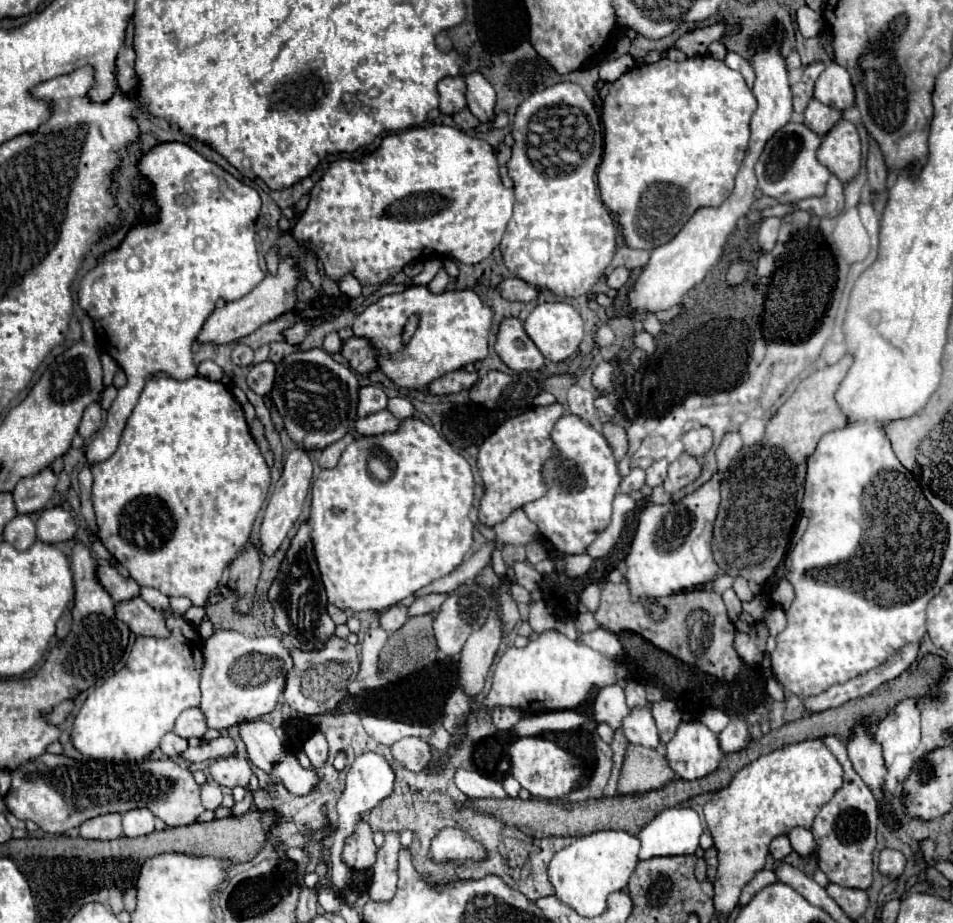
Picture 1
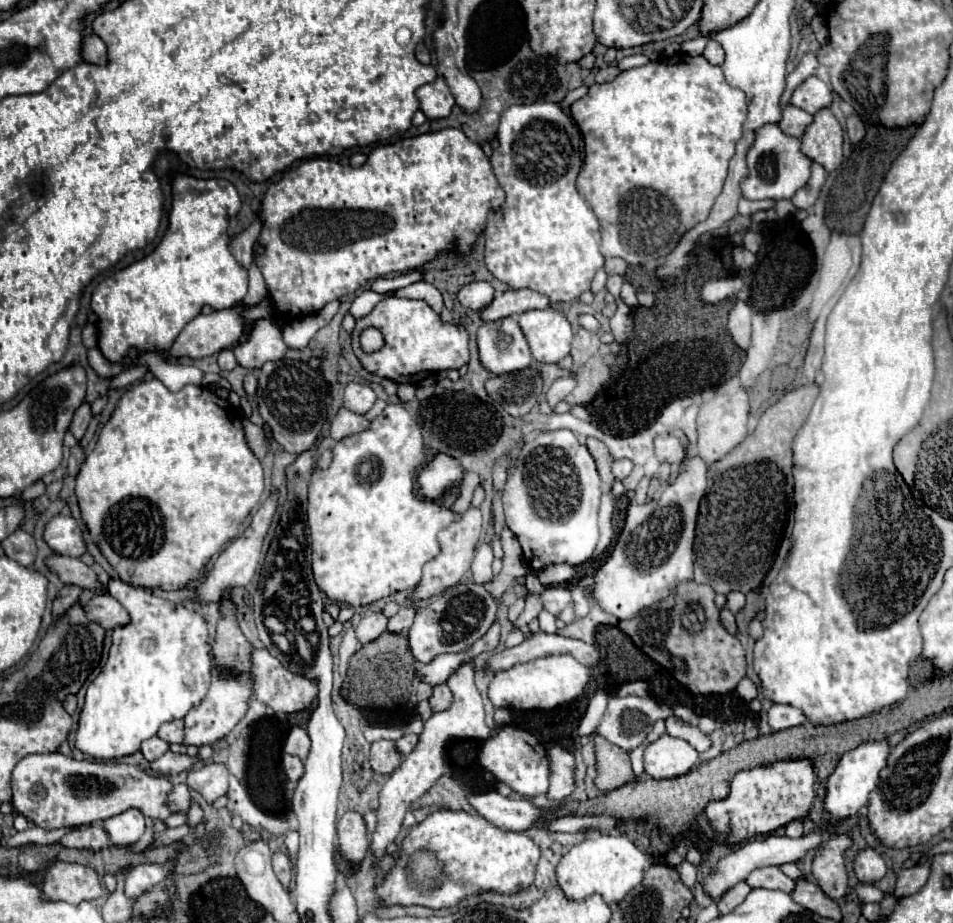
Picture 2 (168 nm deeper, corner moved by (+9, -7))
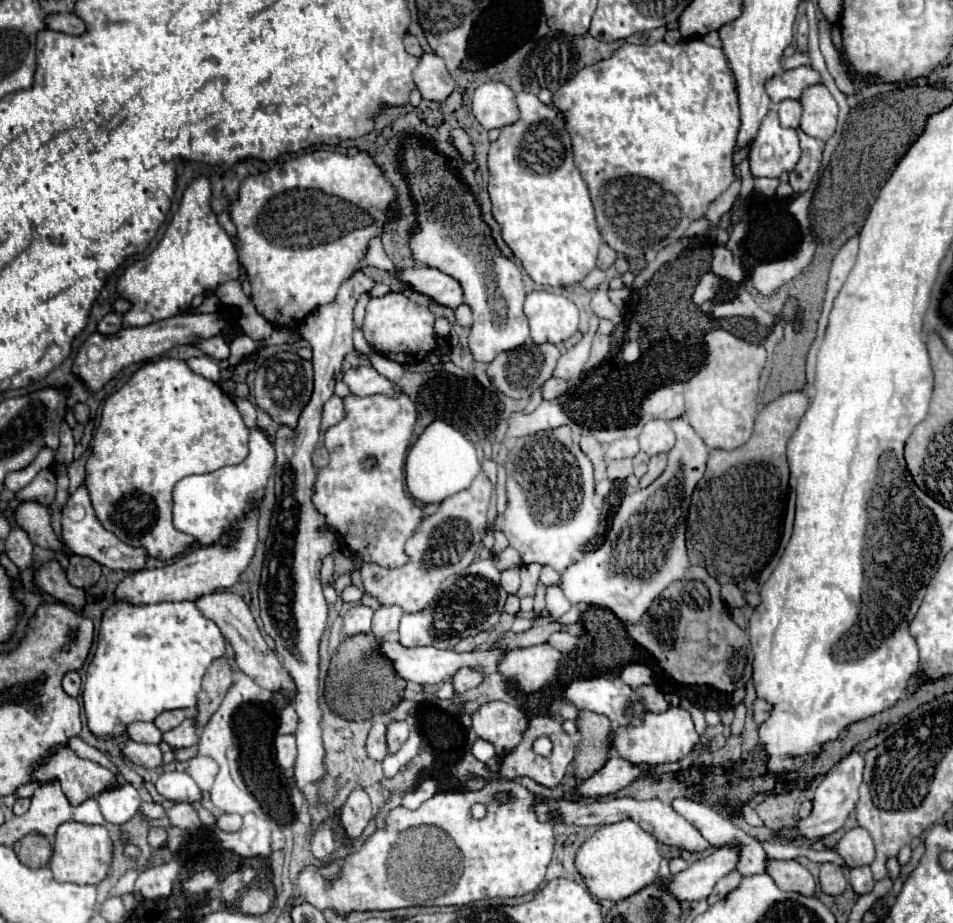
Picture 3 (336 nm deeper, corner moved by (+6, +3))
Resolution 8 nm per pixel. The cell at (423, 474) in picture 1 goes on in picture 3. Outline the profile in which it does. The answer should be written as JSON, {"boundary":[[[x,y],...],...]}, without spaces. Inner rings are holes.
{"boundary":[[[347,395],[343,405],[343,421],[325,431],[329,465],[317,471],[313,503],[337,529],[341,543],[363,561],[401,567],[409,561],[403,545],[423,519],[421,507],[415,507],[405,491],[405,457],[417,419],[415,403],[407,395]]]}

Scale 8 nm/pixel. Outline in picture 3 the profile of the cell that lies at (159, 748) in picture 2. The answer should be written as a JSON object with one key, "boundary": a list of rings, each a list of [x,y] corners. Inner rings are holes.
{"boundary":[[[143,721],[131,723],[127,725],[127,735],[139,743],[155,743],[155,745],[161,743],[161,731],[153,723],[143,723]]]}

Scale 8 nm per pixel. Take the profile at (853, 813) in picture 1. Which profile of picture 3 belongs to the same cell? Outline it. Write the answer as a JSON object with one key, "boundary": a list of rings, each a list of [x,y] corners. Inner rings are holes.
{"boundary":[[[823,863],[819,871],[819,883],[821,891],[827,895],[841,895],[845,891],[847,879],[843,875],[843,869],[833,863]]]}

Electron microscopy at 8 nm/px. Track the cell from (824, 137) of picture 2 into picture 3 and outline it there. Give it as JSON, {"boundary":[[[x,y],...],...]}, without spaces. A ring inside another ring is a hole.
{"boundary":[[[823,83],[809,85],[803,89],[799,103],[803,105],[801,129],[811,137],[827,141],[837,127],[837,103],[829,89]]]}

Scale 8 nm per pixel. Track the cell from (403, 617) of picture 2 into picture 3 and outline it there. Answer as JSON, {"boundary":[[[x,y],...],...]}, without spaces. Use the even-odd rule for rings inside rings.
{"boundary":[[[397,605],[379,607],[373,613],[371,633],[379,641],[397,641],[399,639],[398,627],[401,615],[403,615],[403,609],[397,609]]]}

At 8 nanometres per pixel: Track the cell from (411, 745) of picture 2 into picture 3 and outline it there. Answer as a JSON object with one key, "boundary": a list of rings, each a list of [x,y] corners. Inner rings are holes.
{"boundary":[[[395,721],[395,723],[387,725],[387,751],[389,751],[389,755],[397,753],[399,747],[407,741],[407,737],[409,737],[407,721]]]}

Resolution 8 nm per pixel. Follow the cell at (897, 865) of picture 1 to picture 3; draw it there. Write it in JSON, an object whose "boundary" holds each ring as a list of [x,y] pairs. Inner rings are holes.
{"boundary":[[[849,829],[833,847],[845,861],[847,867],[861,867],[861,865],[871,865],[875,859],[875,847],[871,835],[861,829]]]}

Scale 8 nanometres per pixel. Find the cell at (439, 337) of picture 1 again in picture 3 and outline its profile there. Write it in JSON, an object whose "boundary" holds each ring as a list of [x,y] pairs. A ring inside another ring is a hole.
{"boundary":[[[387,293],[387,295],[371,299],[367,303],[363,333],[365,333],[365,339],[381,355],[385,355],[401,365],[409,365],[409,363],[423,361],[427,357],[427,353],[431,353],[435,349],[433,323],[435,323],[435,317],[427,307],[413,305],[401,293]]]}

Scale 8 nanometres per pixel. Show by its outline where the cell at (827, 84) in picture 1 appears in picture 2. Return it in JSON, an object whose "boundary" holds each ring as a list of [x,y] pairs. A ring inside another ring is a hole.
{"boundary":[[[816,75],[814,77],[808,77],[794,93],[792,93],[792,99],[790,103],[808,111],[810,115],[818,113],[820,109],[824,107],[830,107],[834,101],[834,91],[830,87],[830,83],[824,83],[822,79],[818,79]]]}

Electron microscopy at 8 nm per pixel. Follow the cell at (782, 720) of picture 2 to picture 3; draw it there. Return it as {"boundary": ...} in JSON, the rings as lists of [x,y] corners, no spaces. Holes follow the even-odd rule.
{"boundary":[[[757,699],[753,703],[753,721],[755,723],[763,723],[769,717],[769,711],[771,711],[771,707],[763,699]]]}

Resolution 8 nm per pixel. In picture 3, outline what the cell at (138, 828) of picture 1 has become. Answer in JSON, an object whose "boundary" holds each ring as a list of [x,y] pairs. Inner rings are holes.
{"boundary":[[[121,781],[121,783],[101,791],[97,795],[97,803],[107,821],[123,825],[131,817],[135,817],[135,813],[139,811],[141,799],[139,799],[137,789],[131,783]]]}

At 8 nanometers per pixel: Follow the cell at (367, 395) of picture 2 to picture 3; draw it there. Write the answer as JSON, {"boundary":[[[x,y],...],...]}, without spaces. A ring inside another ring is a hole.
{"boundary":[[[371,365],[351,367],[349,371],[343,373],[343,383],[349,387],[349,391],[353,395],[359,395],[359,397],[367,397],[373,393],[381,393],[381,395],[389,395],[389,397],[403,395],[403,391],[399,389],[397,383],[379,375]]]}

